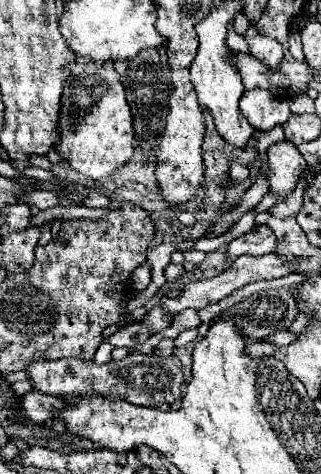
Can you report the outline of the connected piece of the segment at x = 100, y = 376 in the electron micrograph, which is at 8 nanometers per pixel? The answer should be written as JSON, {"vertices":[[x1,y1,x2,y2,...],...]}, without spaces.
{"vertices":[[129,355,121,361,111,359,109,363,95,363,85,359,41,359,39,363,31,363,27,367,27,375,33,383,35,391,45,395,79,395,79,393,99,393,115,399,123,399,131,405,143,407,159,407,163,403,173,403,181,399,183,393,183,371,181,363,173,357,157,357,157,355]]}

